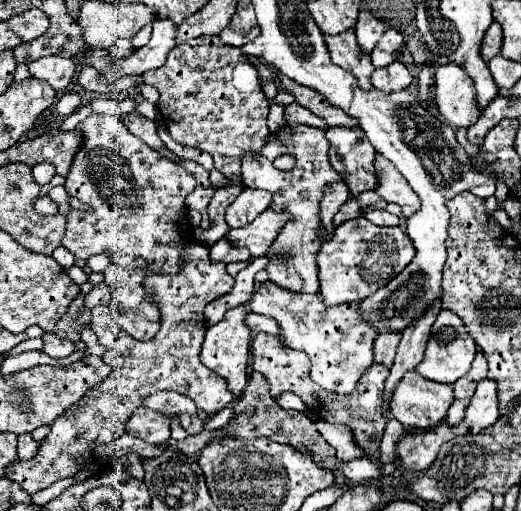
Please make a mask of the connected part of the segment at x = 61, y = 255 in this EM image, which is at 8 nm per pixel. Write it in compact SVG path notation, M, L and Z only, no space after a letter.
M59 246L59 248L51 254L51 258L53 258L61 268L69 268L69 266L73 266L73 264L75 264L73 254L71 254L67 248L63 248L63 246Z

